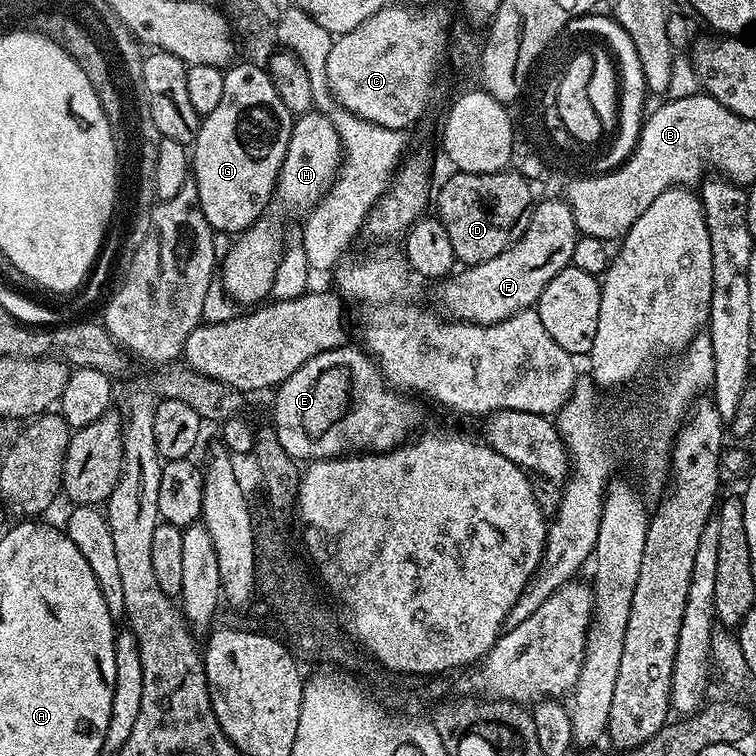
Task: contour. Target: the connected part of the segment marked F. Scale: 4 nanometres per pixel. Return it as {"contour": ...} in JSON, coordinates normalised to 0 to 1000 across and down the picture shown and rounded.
{"contour":[[[750,263],[720,265],[716,270],[713,266],[685,320],[664,331],[664,336],[615,353],[608,357],[614,360],[604,358],[586,372],[587,382],[582,386],[586,417],[615,423],[619,429],[657,429],[680,415],[700,411],[717,394],[717,384],[728,378],[729,370],[755,351],[763,311],[759,283]]]}

